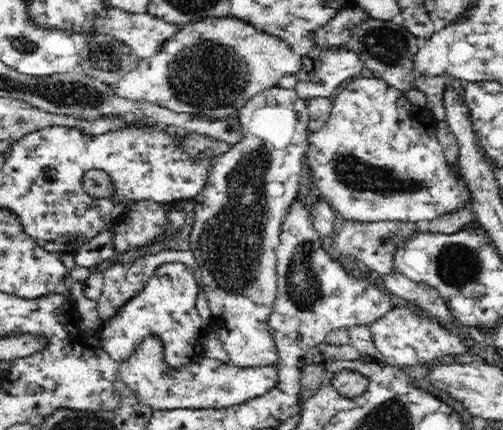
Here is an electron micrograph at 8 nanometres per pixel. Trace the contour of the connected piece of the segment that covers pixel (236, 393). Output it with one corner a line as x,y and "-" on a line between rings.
159,335
143,337
129,357
118,361
118,377
125,383
127,391
135,394
137,399
153,410
174,409
219,409
232,405
244,404
246,401
260,398
271,391
278,382
278,367
276,365
263,365
263,367
239,367
225,363
220,359
203,357
197,363
173,366
169,365
165,355
164,339

